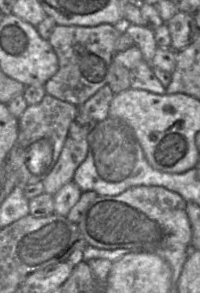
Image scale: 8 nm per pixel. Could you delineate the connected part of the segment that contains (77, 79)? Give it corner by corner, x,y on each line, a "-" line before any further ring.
100,24
94,27
55,25
48,42
58,57
59,68
45,83
46,94
77,107
85,103
108,83
113,49
121,34
120,25

